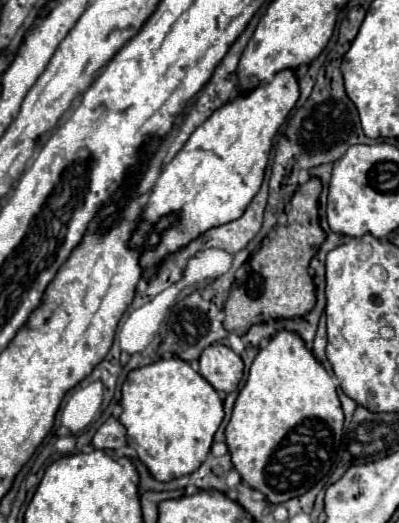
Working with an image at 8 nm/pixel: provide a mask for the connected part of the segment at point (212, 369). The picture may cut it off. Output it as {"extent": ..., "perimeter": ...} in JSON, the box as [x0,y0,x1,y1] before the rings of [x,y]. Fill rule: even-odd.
{"extent":[198,343,242,393],"perimeter":[[[220,343],[206,347],[198,359],[198,373],[218,393],[236,391],[242,379],[242,369],[242,359],[230,347],[224,347]]]}

